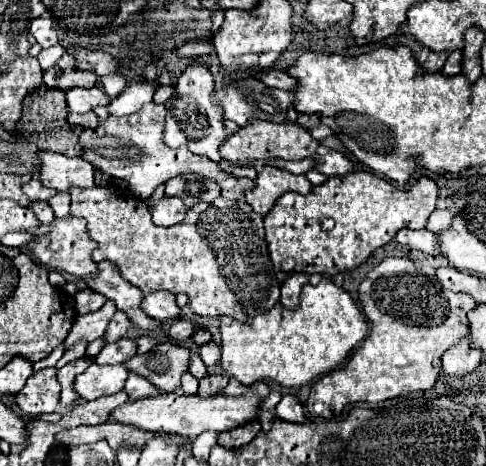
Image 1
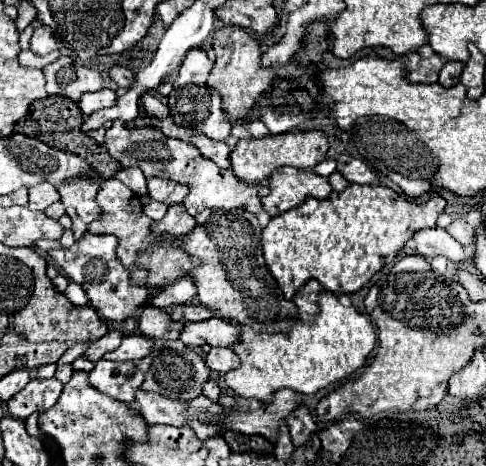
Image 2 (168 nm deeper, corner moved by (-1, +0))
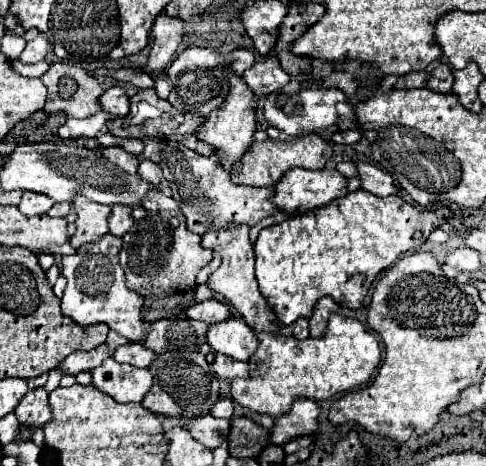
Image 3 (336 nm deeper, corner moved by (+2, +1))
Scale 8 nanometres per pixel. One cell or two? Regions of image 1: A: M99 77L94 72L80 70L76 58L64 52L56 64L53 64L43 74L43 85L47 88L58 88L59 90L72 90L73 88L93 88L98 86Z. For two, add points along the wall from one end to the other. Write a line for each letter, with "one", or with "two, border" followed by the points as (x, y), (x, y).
A: one

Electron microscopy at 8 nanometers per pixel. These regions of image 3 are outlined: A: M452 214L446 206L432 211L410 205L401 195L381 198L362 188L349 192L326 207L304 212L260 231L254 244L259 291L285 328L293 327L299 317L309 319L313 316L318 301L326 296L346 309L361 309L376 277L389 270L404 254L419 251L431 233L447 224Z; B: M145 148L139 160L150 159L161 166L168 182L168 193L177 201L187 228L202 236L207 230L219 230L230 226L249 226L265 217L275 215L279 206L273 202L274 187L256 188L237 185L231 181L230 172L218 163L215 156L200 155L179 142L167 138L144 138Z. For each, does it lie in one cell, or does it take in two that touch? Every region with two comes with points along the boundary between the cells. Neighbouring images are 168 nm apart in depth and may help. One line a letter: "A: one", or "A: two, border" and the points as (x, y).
A: one
B: one

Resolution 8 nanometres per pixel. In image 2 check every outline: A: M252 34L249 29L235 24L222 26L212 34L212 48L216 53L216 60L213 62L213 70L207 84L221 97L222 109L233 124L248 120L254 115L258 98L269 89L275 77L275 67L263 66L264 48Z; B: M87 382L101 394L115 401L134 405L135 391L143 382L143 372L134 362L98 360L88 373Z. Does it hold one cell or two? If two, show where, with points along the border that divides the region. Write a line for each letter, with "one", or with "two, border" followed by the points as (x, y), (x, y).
A: one
B: one

